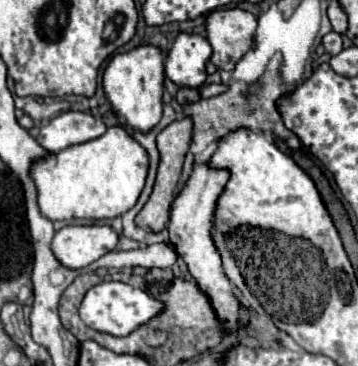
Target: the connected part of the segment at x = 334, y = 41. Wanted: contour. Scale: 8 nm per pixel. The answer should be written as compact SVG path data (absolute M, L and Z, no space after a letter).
M328 32L324 38L322 38L322 44L324 44L324 48L326 48L326 52L328 54L338 54L338 52L342 52L342 36L338 34L338 32Z

